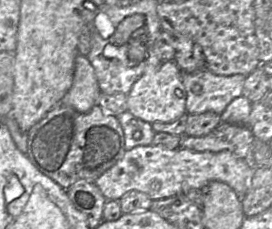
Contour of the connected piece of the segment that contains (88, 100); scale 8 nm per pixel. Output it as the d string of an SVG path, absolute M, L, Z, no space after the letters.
M78 54L75 58L72 86L60 103L80 113L87 113L98 105L100 94L101 90L93 66L86 56Z

